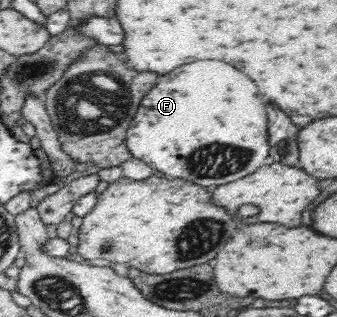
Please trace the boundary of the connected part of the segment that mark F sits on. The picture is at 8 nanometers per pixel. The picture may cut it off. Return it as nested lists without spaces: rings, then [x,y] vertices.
[[[190,63],[162,77],[162,81],[148,91],[128,127],[125,144],[134,158],[170,179],[184,179],[198,187],[213,189],[254,173],[269,161],[266,107],[256,83],[228,63]]]

